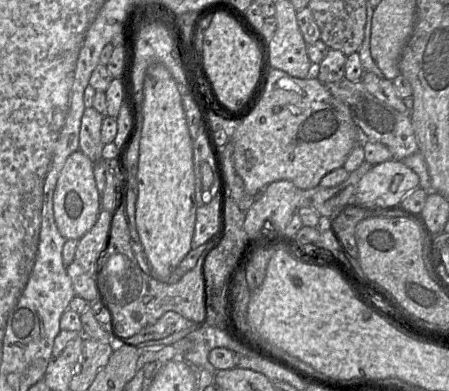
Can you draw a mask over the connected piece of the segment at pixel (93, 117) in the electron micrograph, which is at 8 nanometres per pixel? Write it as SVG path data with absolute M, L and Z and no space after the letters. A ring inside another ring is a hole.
M91 106L85 108L81 118L79 150L92 162L102 159L104 144L101 140L101 125L103 117Z

